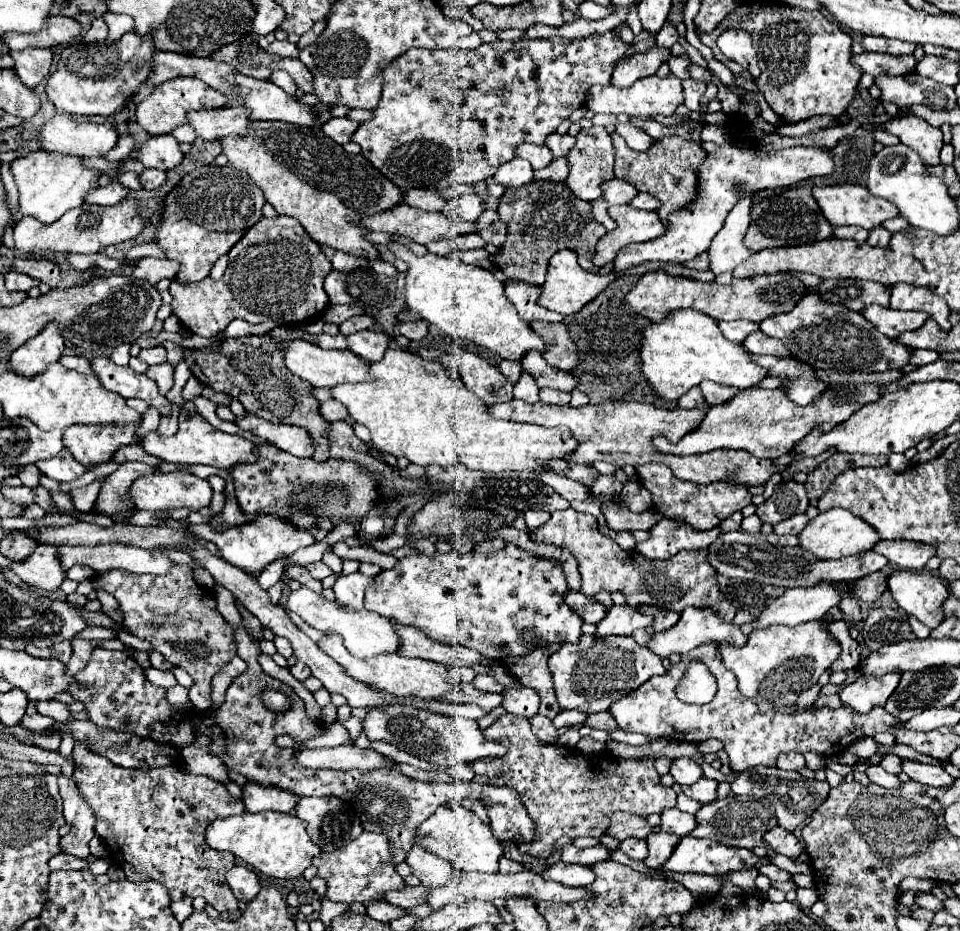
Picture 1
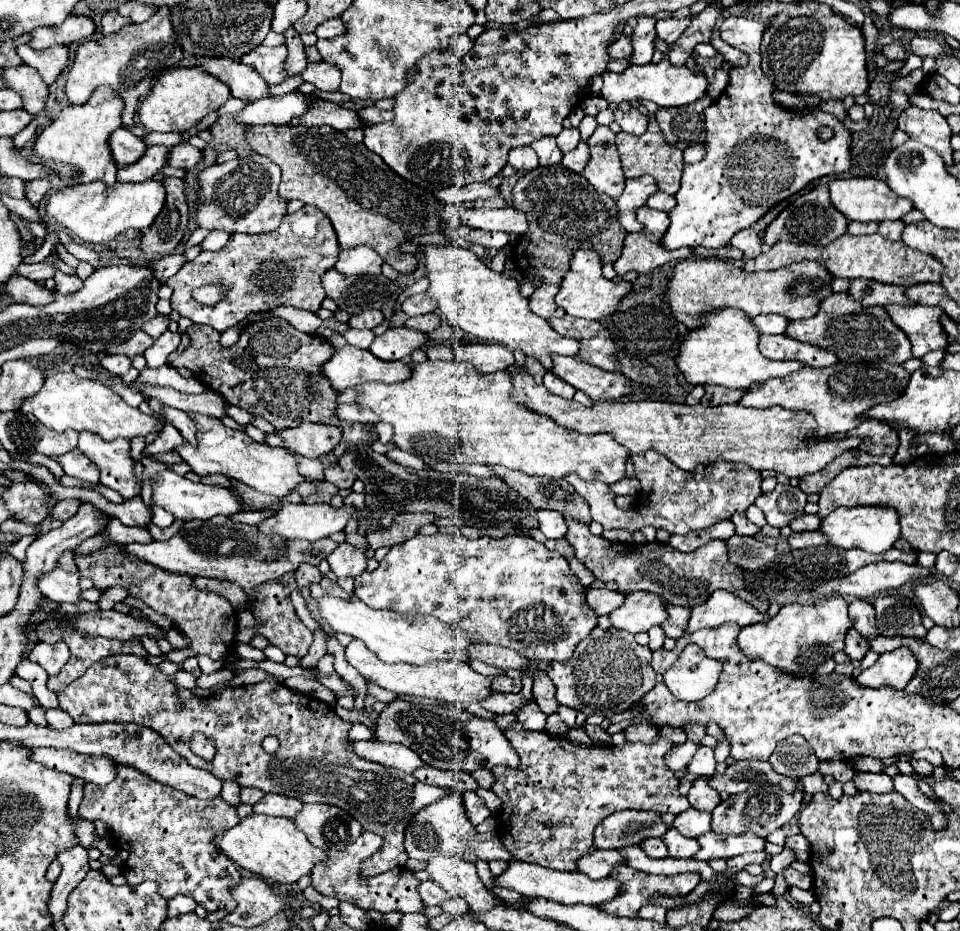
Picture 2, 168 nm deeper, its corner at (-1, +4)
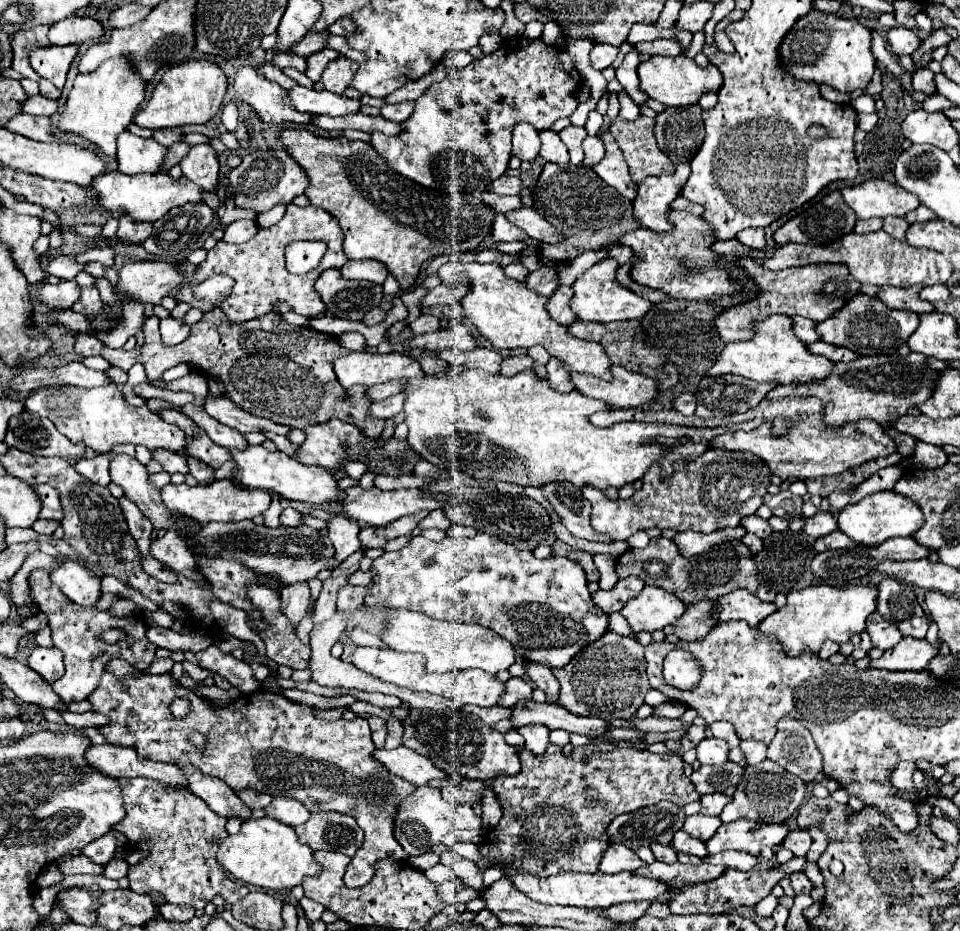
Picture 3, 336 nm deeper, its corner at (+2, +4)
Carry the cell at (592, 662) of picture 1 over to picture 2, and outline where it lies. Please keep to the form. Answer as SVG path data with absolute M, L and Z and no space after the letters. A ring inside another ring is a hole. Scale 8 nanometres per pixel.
M594 628L582 644L574 650L574 656L566 662L550 662L546 674L556 686L556 700L586 716L602 714L612 716L628 710L656 684L656 674L650 666L652 652L648 646L640 646L626 630L602 630Z

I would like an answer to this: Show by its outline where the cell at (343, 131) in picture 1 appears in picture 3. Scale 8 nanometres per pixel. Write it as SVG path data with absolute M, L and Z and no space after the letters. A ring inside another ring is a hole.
M403 102L403 104L385 104L381 108L381 116L393 122L403 122L409 118L409 114L413 112L413 102Z

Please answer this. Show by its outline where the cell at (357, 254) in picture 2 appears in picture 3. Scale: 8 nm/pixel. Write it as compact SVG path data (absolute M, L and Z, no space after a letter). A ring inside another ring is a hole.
M347 260L347 264L341 268L341 274L347 280L369 280L383 284L387 278L387 268L377 260Z

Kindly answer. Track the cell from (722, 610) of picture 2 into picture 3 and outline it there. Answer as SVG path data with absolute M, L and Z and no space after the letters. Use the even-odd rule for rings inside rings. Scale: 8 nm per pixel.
M737 588L735 592L729 592L727 596L721 596L719 600L715 600L711 616L717 616L719 622L745 620L751 628L757 628L757 624L769 614L773 614L775 610L777 610L775 604L761 602L751 592Z

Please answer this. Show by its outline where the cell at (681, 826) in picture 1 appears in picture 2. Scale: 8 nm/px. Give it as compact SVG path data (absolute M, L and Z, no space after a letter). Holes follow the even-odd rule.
M688 808L686 812L678 814L676 820L674 820L674 828L682 834L682 836L688 836L688 838L698 838L706 832L712 830L710 826L712 822L712 816L708 812L698 812L694 808Z

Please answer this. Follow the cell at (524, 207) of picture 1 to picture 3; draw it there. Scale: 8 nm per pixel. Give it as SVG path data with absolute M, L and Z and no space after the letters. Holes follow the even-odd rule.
M545 164L537 184L531 190L531 196L533 208L549 218L555 230L563 232L561 244L539 246L539 256L551 260L553 264L569 264L573 258L587 250L599 252L603 248L615 246L623 234L639 228L639 224L633 220L631 202L623 200L621 194L617 194L591 168L585 166Z

